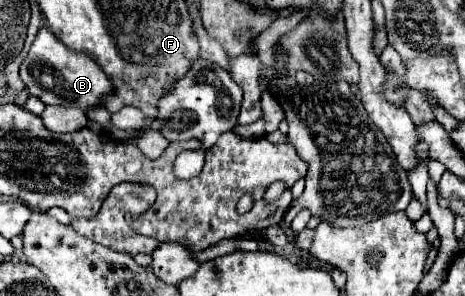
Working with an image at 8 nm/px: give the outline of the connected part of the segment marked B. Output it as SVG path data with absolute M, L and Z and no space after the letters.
M43 26L27 54L27 58L21 64L21 78L29 90L31 96L39 98L43 104L57 104L67 108L97 108L101 104L101 98L107 94L113 94L115 88L107 74L99 68L99 64L89 58L83 52L67 48L59 38L55 38L47 26Z

